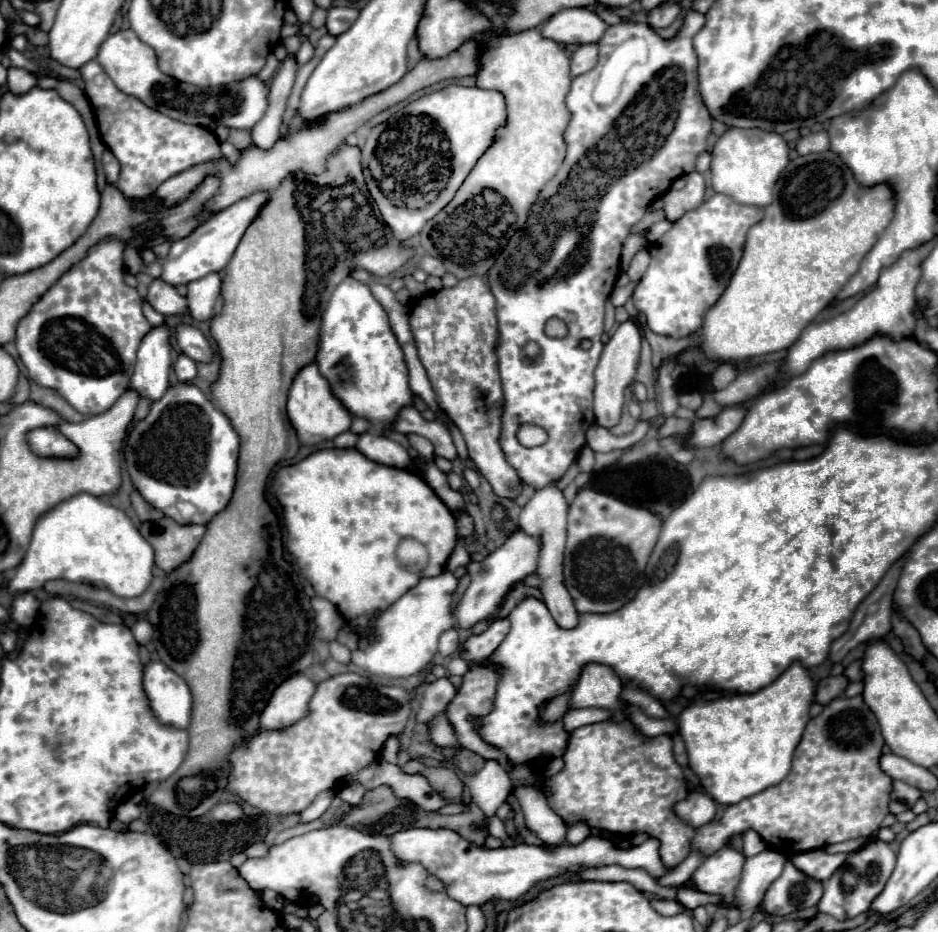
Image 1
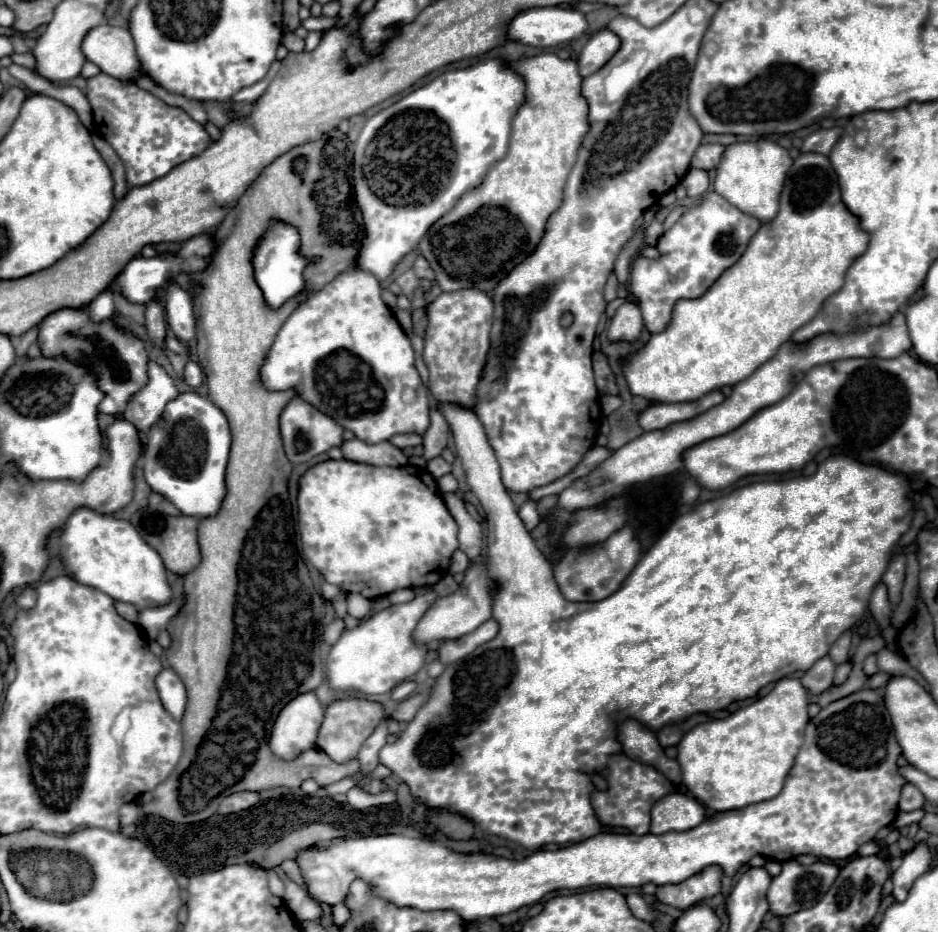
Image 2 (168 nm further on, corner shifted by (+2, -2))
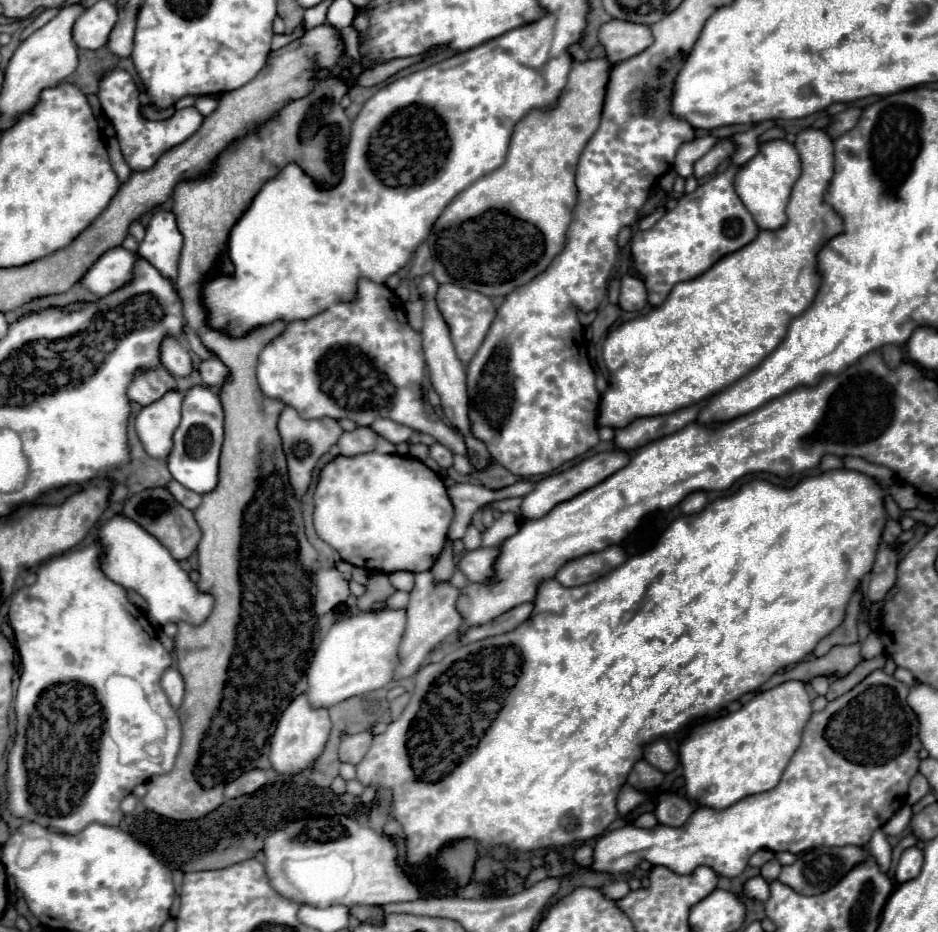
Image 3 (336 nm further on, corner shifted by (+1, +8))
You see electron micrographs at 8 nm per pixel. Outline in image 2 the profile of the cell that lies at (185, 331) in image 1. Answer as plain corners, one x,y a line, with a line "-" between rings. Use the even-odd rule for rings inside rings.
179,286
167,288
165,314
167,314
169,328
181,342
191,342
195,338
193,302
191,302
189,294
185,290
181,290

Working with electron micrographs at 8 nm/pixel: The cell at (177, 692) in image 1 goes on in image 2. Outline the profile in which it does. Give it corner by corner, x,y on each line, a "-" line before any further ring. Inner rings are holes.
163,668
157,678
155,678
155,686
161,698
163,708
175,718
181,720
183,712
185,712
185,704
187,704
187,696
185,696
185,686
179,680
179,676
171,670
171,668

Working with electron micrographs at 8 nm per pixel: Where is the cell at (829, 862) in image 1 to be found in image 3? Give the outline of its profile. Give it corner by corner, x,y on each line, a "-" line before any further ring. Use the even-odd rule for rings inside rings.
904,804
904,806
902,806
902,808
900,808
892,818
890,818
890,822
882,828
882,830
884,830
884,834
892,834
892,836
900,834
900,832
908,826
910,818
912,818
912,806

